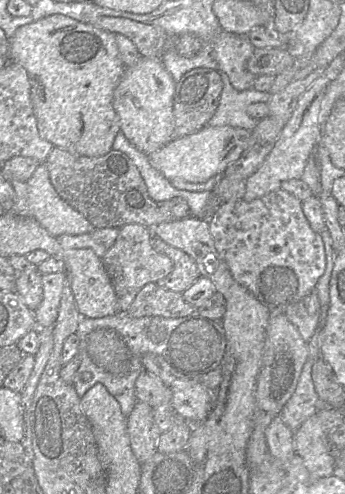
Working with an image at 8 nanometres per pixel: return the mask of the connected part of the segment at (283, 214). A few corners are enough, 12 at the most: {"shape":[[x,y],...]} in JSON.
{"shape":[[282,188],[208,219],[234,279],[270,312],[309,295],[321,234]]}

